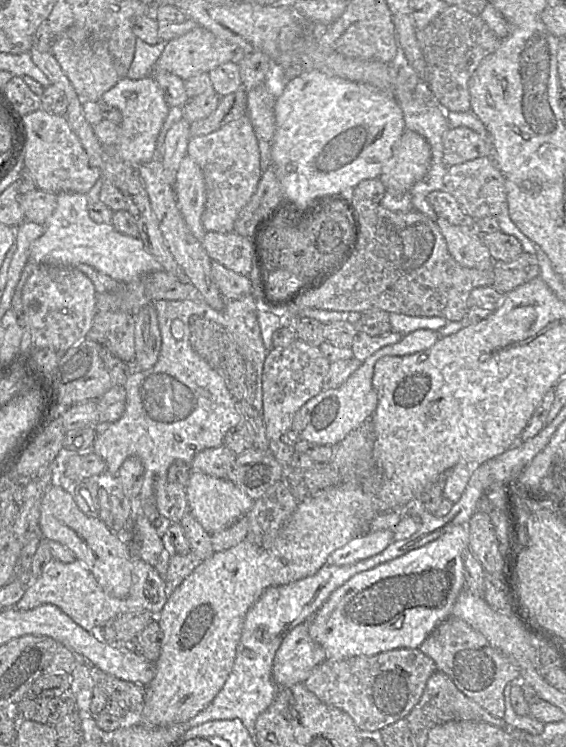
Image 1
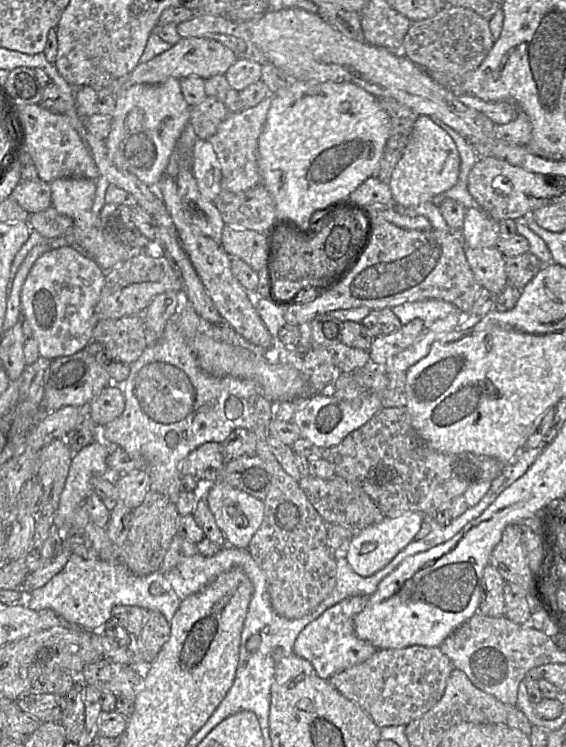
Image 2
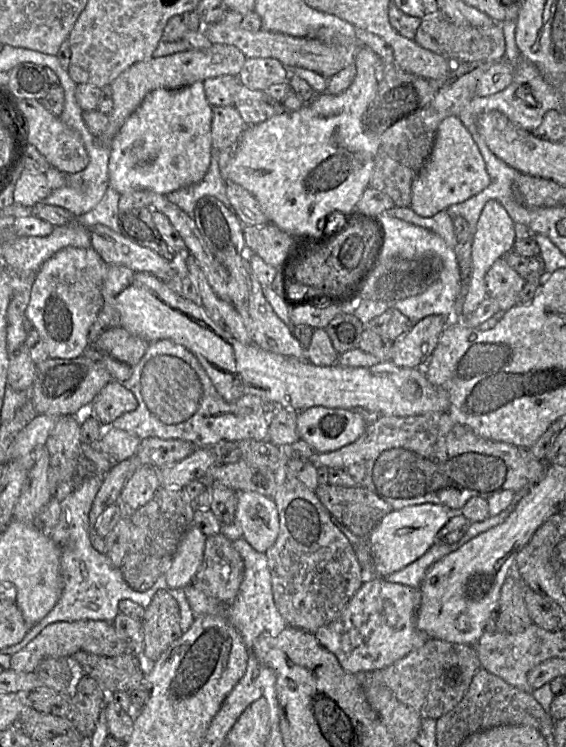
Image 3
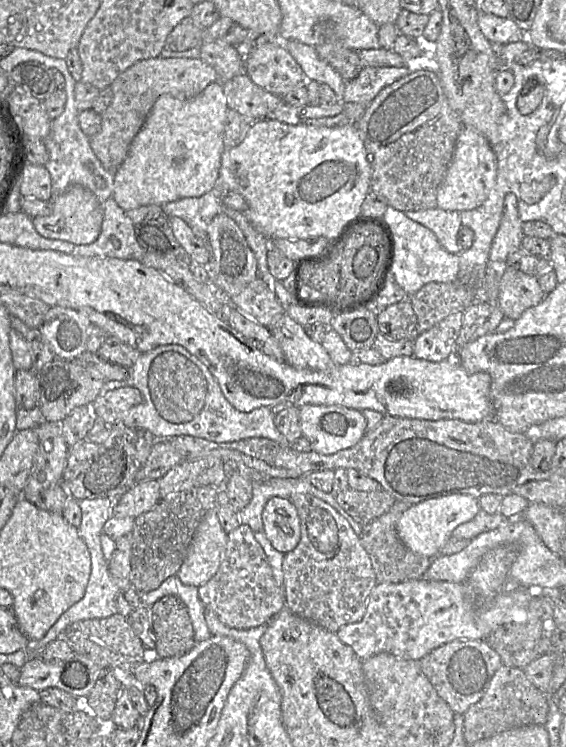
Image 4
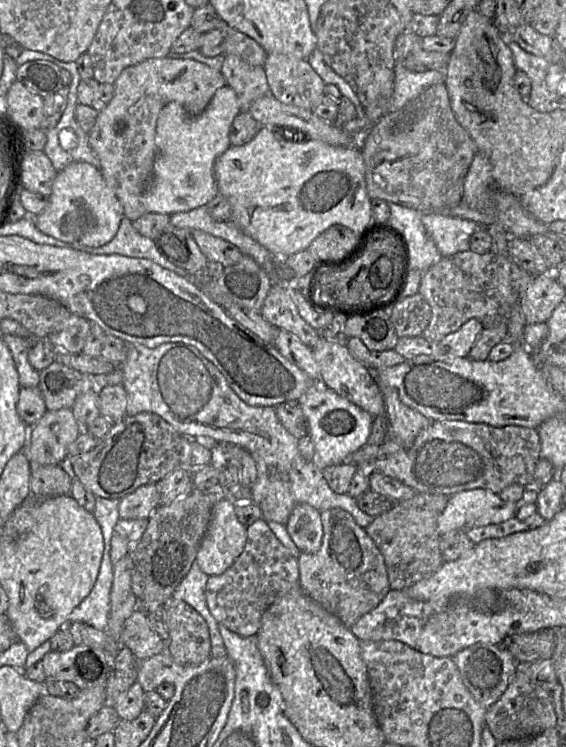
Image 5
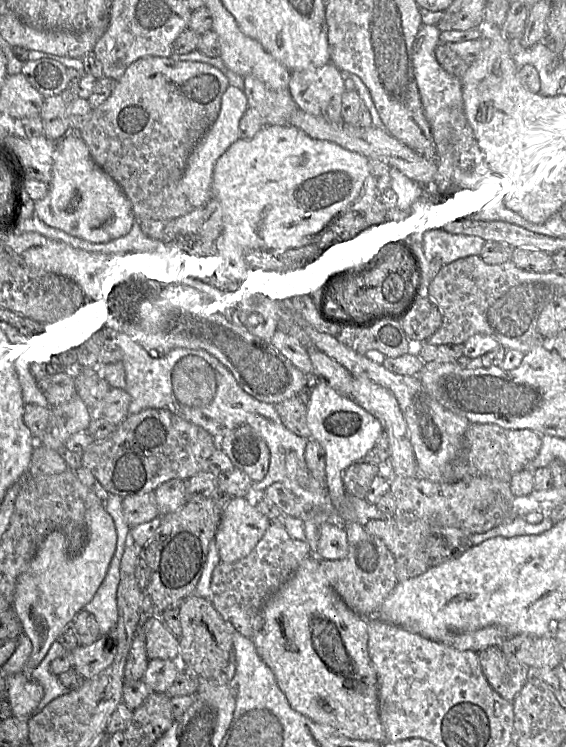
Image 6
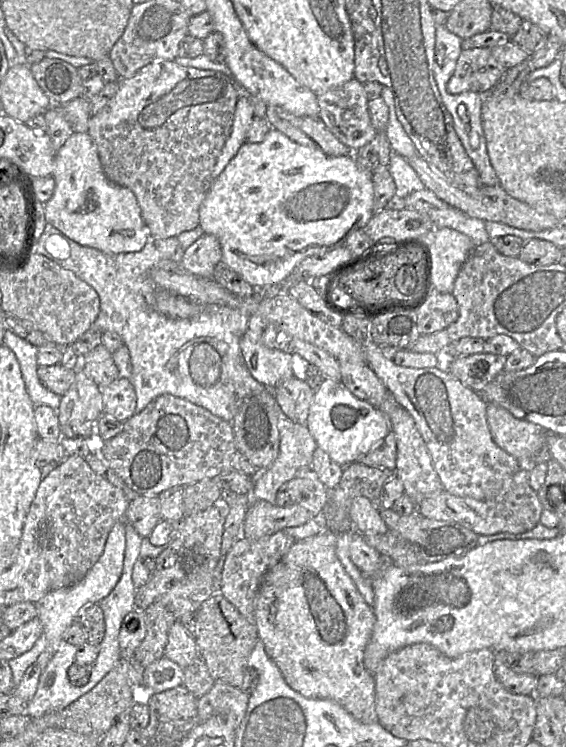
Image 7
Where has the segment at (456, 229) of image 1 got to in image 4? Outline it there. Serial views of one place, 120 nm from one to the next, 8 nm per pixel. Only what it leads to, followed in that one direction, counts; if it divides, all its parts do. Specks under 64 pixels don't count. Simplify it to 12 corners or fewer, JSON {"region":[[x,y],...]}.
{"region":[[508,265],[497,306],[516,320],[545,296],[538,277]]}

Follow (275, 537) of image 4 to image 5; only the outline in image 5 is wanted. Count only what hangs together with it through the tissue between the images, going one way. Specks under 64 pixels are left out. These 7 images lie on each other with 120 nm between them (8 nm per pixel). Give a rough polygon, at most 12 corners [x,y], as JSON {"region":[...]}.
{"region":[[293,509],[285,525],[300,552],[319,551],[320,511]]}

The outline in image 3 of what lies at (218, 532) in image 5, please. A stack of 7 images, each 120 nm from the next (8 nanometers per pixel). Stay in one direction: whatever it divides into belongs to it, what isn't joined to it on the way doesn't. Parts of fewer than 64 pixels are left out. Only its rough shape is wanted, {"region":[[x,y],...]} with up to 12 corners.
{"region":[[191,526],[169,569],[170,588],[192,584],[203,561],[205,536]]}

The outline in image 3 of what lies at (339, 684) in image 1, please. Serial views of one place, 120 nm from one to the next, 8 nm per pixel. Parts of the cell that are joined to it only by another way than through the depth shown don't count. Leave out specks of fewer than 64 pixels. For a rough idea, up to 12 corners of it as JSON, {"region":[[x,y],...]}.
{"region":[[429,639],[358,676],[423,720],[464,697],[480,664],[472,645]]}

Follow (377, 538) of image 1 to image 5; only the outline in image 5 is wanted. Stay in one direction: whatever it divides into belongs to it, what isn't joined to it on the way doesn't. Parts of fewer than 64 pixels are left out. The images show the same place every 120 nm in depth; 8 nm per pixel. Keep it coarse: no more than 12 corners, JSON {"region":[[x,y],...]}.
{"region":[[527,487],[516,502],[486,489],[448,497],[437,520],[440,536],[500,523],[534,503]]}

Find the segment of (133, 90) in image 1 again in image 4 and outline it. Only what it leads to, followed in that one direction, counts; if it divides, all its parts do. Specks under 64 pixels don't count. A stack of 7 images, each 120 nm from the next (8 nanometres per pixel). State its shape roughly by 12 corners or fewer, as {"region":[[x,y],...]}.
{"region":[[221,82],[162,94],[114,172],[124,210],[219,184]]}

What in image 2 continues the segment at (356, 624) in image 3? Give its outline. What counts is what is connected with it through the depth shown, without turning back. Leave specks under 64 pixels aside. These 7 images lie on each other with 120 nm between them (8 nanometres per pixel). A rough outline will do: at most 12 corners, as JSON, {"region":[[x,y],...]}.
{"region":[[368,596],[327,608],[299,633],[293,652],[328,679],[378,649],[357,637]]}

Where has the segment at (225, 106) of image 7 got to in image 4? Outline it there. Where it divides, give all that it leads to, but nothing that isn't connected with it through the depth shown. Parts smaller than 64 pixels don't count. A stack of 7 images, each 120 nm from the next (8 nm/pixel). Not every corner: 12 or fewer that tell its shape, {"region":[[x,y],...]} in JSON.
{"region":[[201,58],[136,62],[111,84],[90,145],[114,173],[160,95],[217,81]]}

